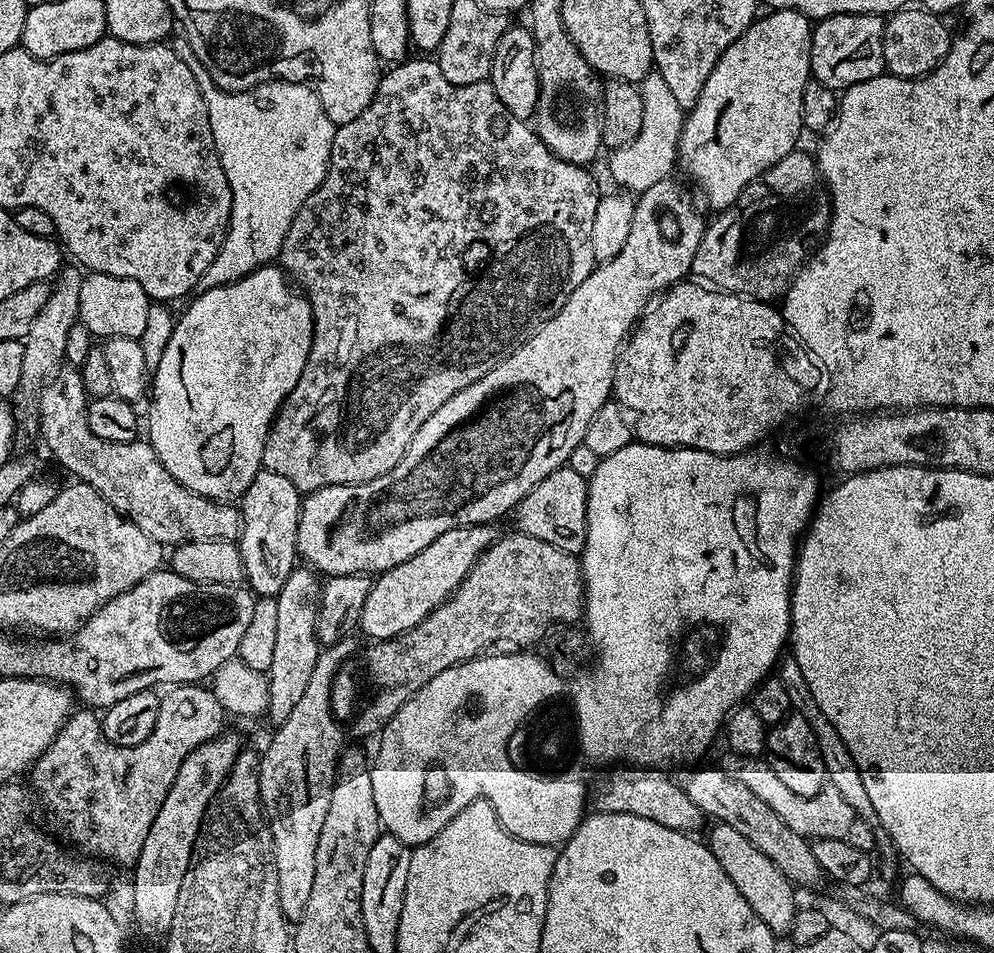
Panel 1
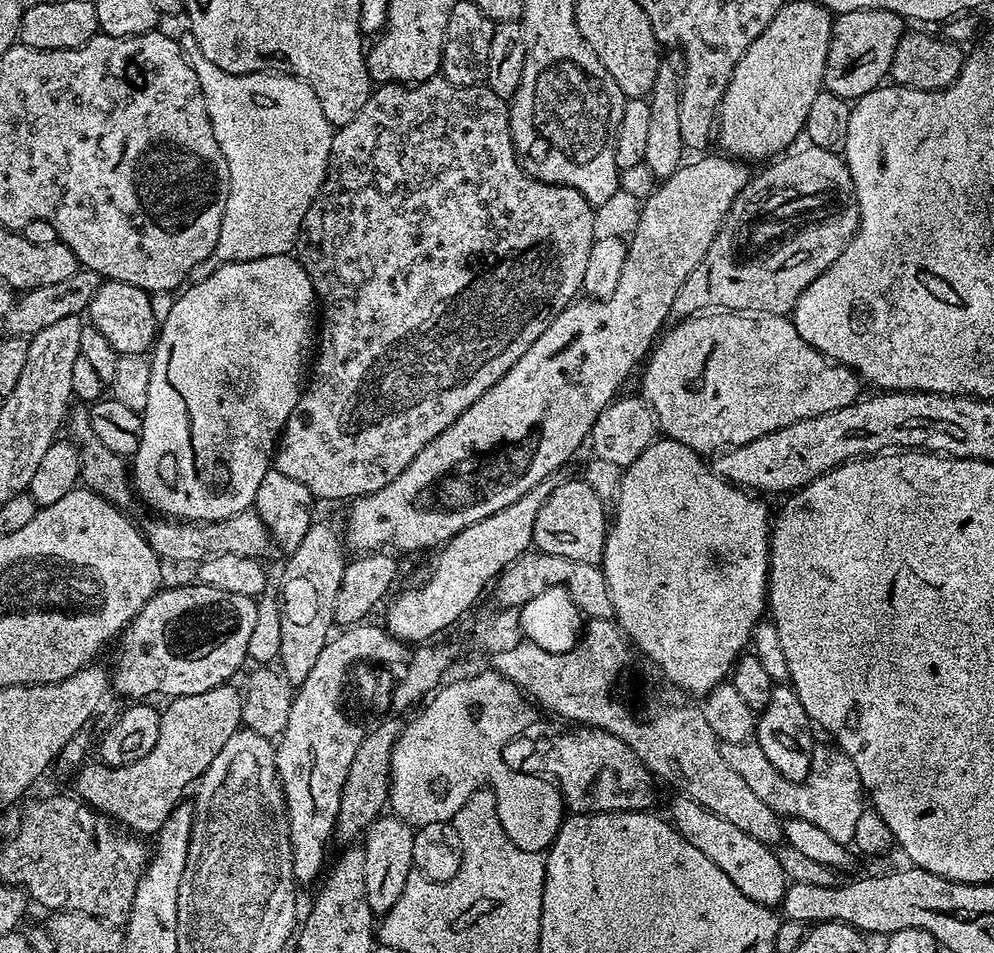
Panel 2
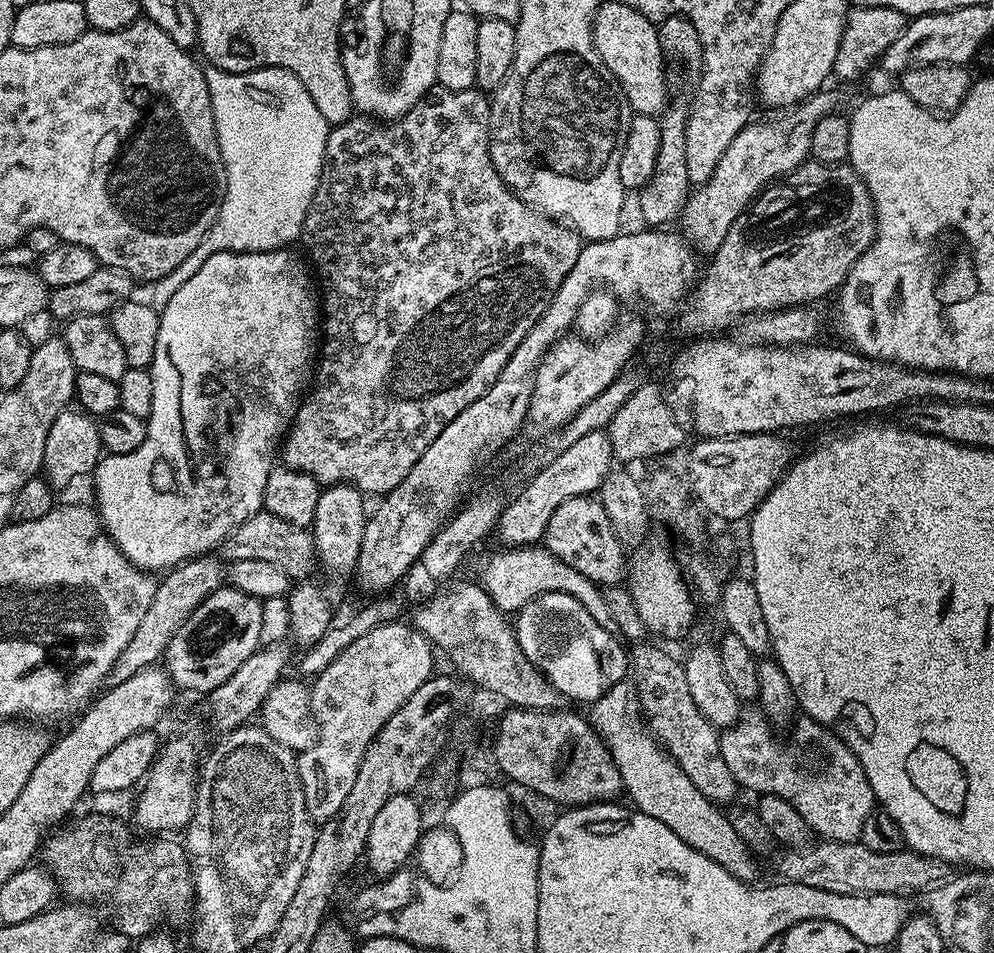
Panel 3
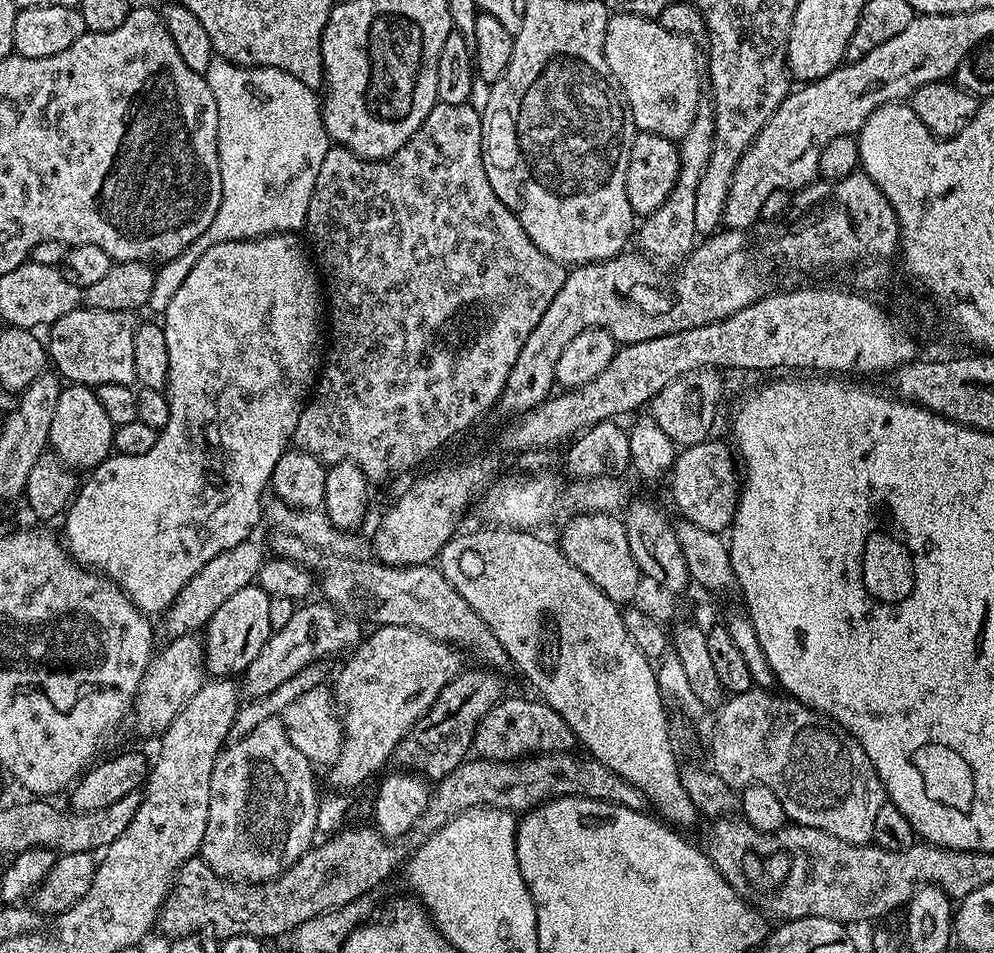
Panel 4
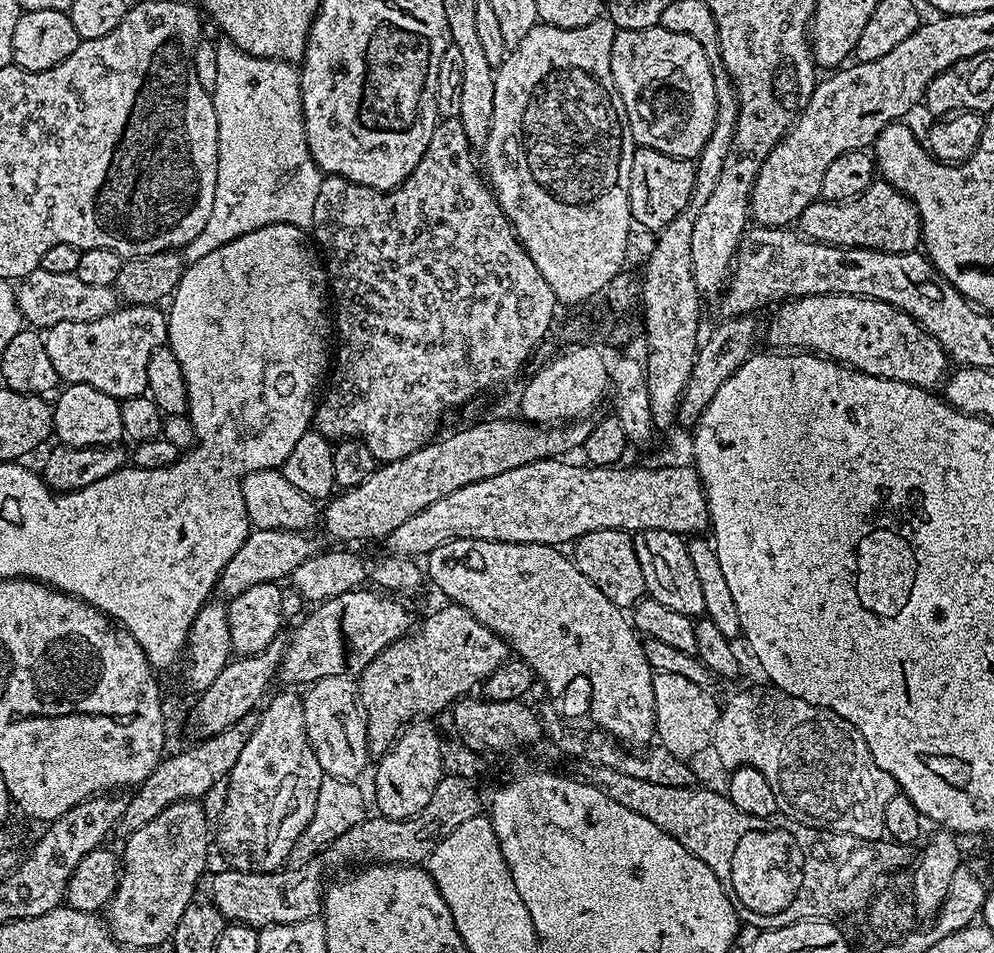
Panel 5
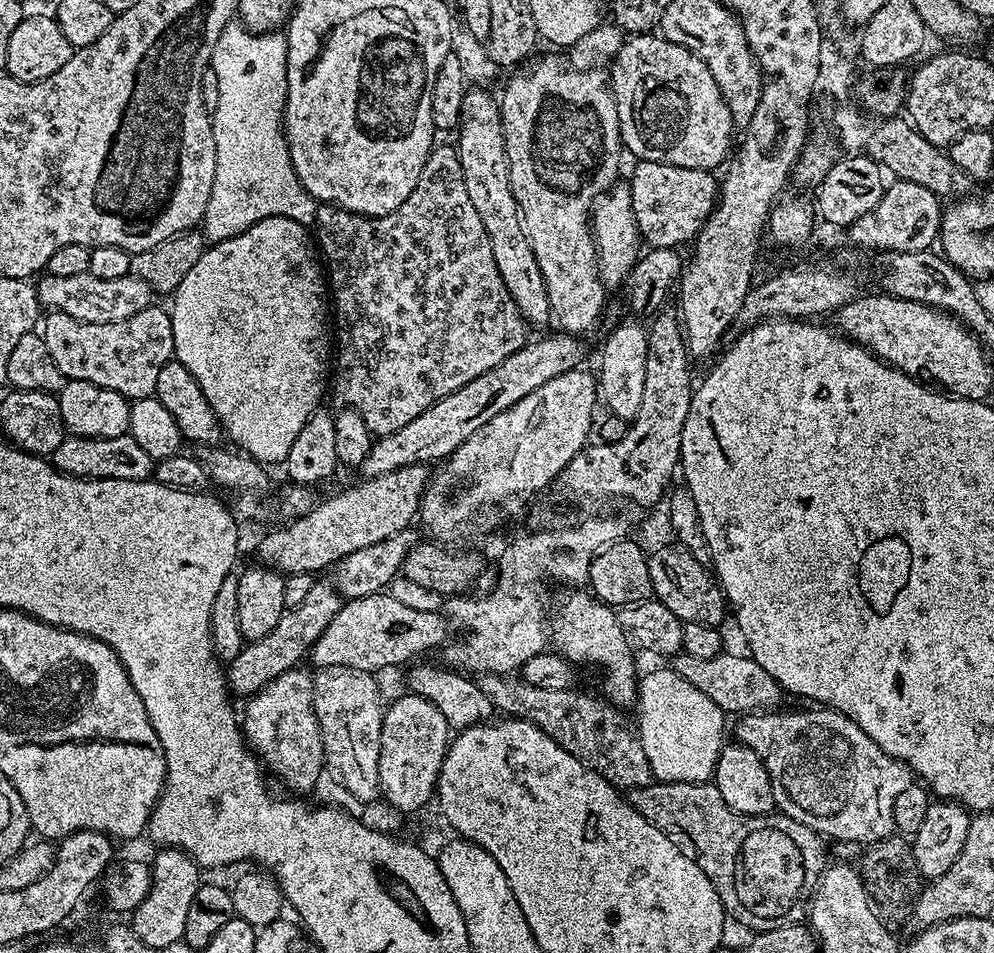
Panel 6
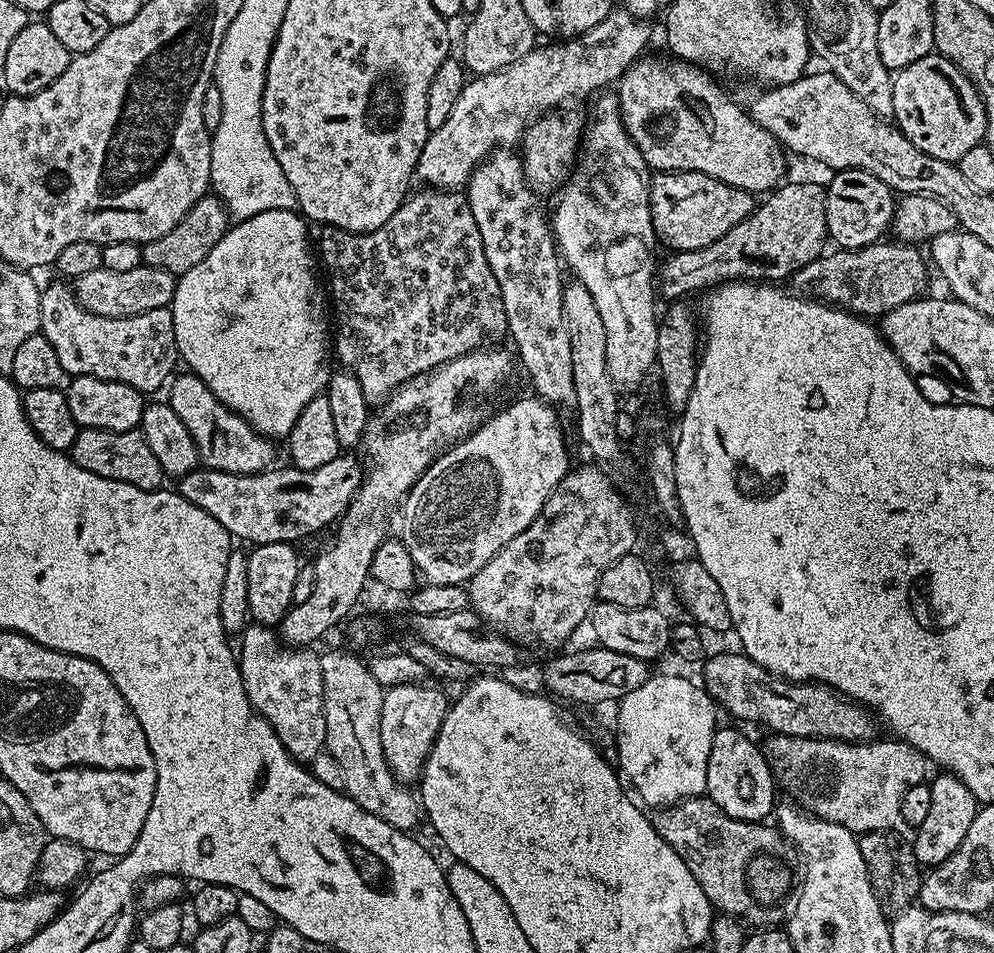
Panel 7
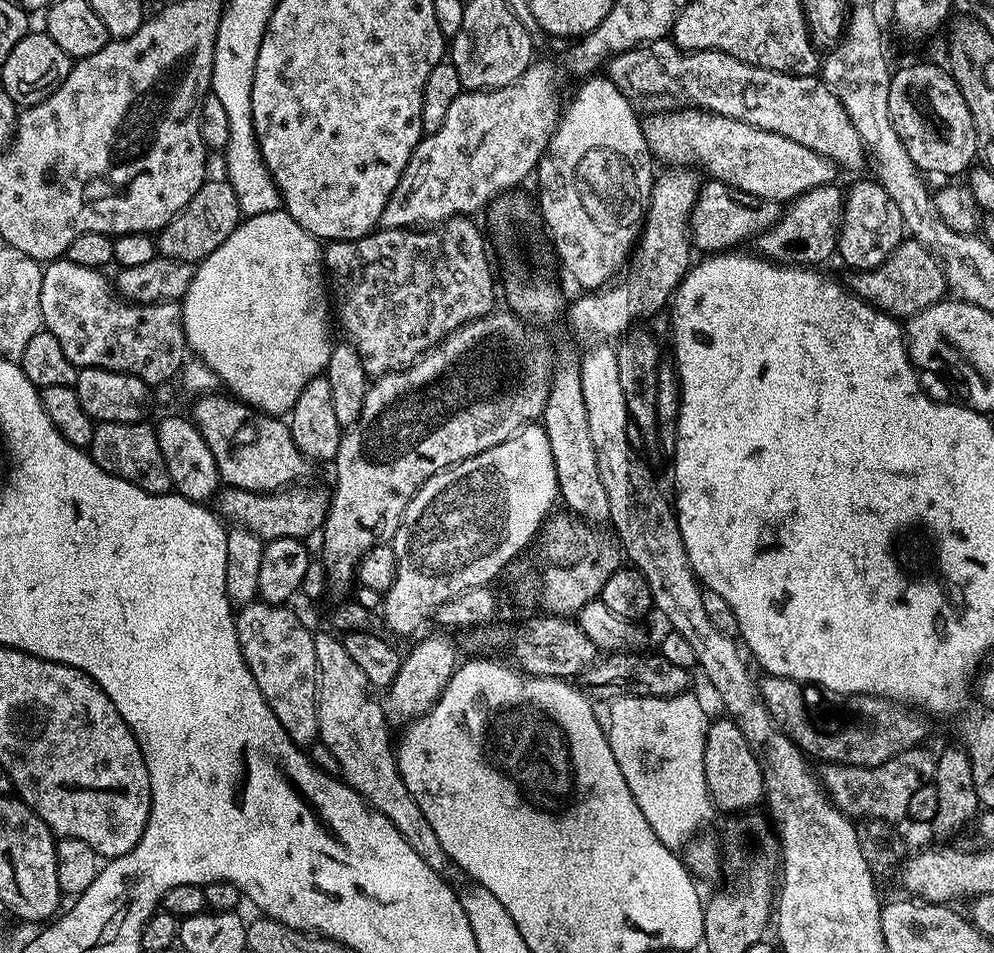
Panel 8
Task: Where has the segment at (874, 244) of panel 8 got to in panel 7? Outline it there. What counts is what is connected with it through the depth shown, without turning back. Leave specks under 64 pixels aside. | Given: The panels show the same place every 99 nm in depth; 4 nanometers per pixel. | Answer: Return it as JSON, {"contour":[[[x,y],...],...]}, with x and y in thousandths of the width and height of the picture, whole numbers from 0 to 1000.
{"contour":[[[846,176],[836,182],[837,190],[829,197],[831,208],[831,237],[833,238],[833,251],[842,261],[856,262],[870,260],[882,255],[890,242],[894,242],[899,226],[899,203],[896,197],[885,190],[879,183],[875,183],[866,176]]]}

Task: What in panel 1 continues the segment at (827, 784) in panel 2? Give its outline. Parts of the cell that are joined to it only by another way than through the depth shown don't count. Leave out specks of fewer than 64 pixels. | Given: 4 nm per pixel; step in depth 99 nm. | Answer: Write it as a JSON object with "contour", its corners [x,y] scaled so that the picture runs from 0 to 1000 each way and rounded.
{"contour":[[[731,792],[722,797],[723,805],[727,806],[730,812],[734,812],[734,816],[746,821],[751,829],[755,829],[762,837],[767,837],[767,842],[771,842],[771,846],[775,846],[775,850],[779,850],[779,854],[783,854],[783,858],[787,858],[787,863],[791,863],[791,867],[799,871],[799,875],[807,875],[815,884],[829,879],[848,881],[851,875],[855,875],[855,866],[863,857],[855,842],[851,842],[851,837],[847,837],[841,827],[831,825],[818,835],[799,833],[799,829],[791,826],[768,796]]]}

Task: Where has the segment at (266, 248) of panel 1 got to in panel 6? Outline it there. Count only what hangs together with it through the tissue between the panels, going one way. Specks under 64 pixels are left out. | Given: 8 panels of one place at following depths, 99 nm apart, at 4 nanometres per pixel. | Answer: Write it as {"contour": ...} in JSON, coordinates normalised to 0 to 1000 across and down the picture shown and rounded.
{"contour":[[[240,23],[230,24],[227,34],[221,40],[211,68],[215,78],[219,78],[219,111],[211,120],[217,158],[215,195],[203,232],[205,250],[210,257],[222,256],[224,252],[235,250],[252,237],[277,227],[292,229],[307,237],[317,236],[320,217],[320,211],[304,195],[300,183],[296,183],[290,147],[284,137],[288,111],[289,37],[281,33],[252,36]]]}

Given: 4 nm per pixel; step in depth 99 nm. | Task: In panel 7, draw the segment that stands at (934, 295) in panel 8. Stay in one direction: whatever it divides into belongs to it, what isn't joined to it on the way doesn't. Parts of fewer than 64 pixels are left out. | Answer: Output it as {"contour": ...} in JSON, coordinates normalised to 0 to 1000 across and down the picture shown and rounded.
{"contour":[[[882,254],[870,260],[859,260],[856,262],[837,262],[825,269],[819,275],[807,279],[795,292],[800,305],[810,313],[828,315],[842,323],[847,323],[870,334],[884,334],[907,321],[911,317],[929,312],[930,301],[934,298],[934,277],[926,265],[925,259],[908,254],[896,254],[889,256]]]}

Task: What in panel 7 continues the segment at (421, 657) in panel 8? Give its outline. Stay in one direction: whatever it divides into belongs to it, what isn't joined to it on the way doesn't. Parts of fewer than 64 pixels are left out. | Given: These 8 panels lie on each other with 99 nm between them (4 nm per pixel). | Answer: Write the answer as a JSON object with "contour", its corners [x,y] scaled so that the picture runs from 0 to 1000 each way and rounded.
{"contour":[[[432,716],[396,720],[386,727],[384,749],[382,750],[382,773],[384,774],[384,791],[392,804],[392,808],[403,821],[422,820],[427,811],[427,801],[437,783],[441,766],[451,747],[452,731],[447,731],[443,722]]]}

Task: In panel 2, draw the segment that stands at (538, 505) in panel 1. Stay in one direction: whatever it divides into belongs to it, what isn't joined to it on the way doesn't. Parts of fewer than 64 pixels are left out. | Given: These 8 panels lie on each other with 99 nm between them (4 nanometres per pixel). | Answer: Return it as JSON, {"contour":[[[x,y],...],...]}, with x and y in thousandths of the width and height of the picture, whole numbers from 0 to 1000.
{"contour":[[[587,502],[571,504],[563,509],[560,507],[537,545],[535,570],[538,578],[603,593],[608,587],[608,570],[614,553],[610,537],[608,541],[608,533],[609,526],[598,518]]]}

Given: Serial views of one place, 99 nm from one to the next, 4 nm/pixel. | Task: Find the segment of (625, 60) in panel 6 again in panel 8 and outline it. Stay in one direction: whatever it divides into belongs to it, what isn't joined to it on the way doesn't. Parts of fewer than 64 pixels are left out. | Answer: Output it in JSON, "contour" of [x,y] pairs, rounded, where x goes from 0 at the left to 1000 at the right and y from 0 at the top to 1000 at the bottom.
{"contour":[[[688,112],[692,113],[664,118],[647,127],[652,156],[661,169],[669,168],[672,171],[669,173],[699,174],[705,182],[713,180],[715,188],[724,189],[741,201],[754,201],[782,212],[796,212],[806,203],[842,188],[843,176],[836,168],[803,149],[795,149],[795,145],[787,145],[787,141],[710,118],[707,113]]]}

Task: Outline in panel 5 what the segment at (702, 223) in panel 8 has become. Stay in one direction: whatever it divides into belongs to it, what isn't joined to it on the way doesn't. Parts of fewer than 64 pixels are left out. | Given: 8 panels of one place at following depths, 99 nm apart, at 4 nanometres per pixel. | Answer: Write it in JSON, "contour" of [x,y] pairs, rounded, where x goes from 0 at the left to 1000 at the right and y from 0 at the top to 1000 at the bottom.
{"contour":[[[641,154],[638,162],[638,174],[634,174],[634,199],[632,211],[636,230],[648,239],[663,241],[669,239],[694,212],[694,204],[700,190],[700,174],[697,169],[683,168],[674,162],[662,157]]]}

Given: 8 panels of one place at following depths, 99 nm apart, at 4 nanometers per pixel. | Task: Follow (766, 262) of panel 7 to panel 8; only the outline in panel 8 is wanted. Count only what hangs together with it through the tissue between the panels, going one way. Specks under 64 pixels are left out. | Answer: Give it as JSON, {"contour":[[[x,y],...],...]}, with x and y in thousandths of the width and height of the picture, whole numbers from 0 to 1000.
{"contour":[[[840,192],[828,193],[822,197],[816,197],[813,201],[806,203],[786,221],[784,231],[777,238],[771,240],[760,249],[760,263],[766,270],[780,275],[786,279],[825,279],[828,273],[833,273],[843,260],[845,247],[845,232],[847,230],[847,201],[841,198]]]}

